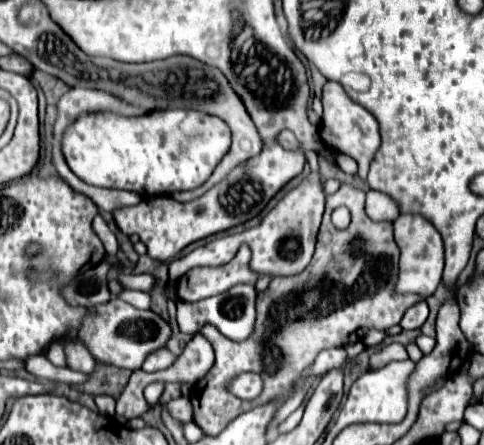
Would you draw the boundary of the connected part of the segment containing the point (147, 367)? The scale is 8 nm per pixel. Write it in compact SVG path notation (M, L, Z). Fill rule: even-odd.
M164 347L159 349L156 352L153 352L146 358L146 362L142 364L142 370L144 372L156 372L156 370L164 370L164 368L168 368L170 364L174 364L174 356L170 354L170 350Z

